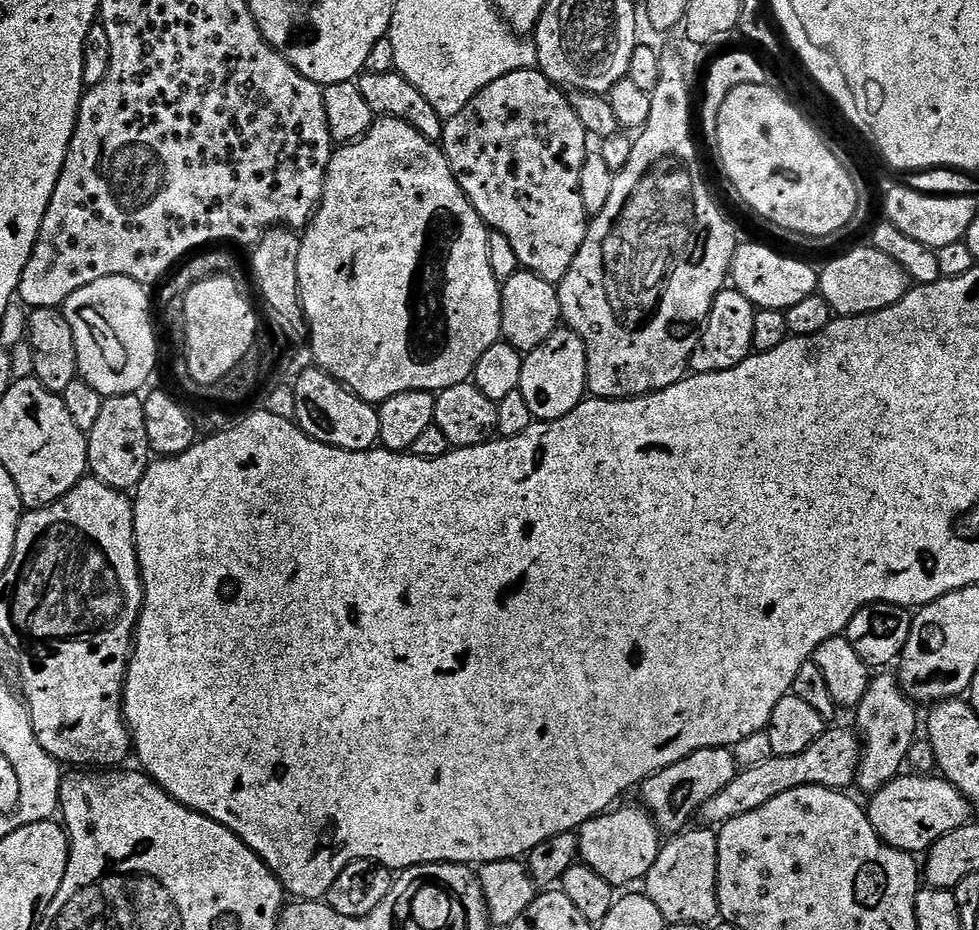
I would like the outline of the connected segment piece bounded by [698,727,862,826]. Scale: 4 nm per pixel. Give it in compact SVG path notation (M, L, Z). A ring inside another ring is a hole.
M829 727L802 754L793 756L773 756L753 768L737 771L734 782L718 790L714 798L710 798L700 807L698 820L704 826L719 826L738 818L742 814L750 814L750 810L758 810L758 806L766 806L766 802L778 798L778 794L786 794L786 790L794 790L798 786L822 786L837 790L848 790L855 785L856 775L860 769L860 753L862 741L851 727Z

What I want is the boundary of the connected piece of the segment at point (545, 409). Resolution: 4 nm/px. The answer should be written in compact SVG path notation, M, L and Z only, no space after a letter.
M567 326L557 328L542 346L524 356L519 392L526 398L537 421L557 420L570 414L586 399L588 392L588 359L586 346L577 332Z

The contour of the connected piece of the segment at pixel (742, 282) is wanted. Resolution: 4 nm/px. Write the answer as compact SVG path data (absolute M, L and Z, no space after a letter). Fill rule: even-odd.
M744 244L737 247L732 259L731 283L750 298L757 309L778 308L786 310L802 298L817 295L820 286L820 272L812 269L804 260L795 260L792 256L783 256L764 244Z

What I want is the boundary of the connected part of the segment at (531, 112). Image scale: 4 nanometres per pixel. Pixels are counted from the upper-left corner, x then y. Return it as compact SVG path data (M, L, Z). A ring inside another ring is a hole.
M523 68L520 72L506 74L502 78L498 78L498 82L490 82L490 86L486 86L486 90L479 92L468 103L466 110L462 110L454 118L447 120L442 141L444 155L448 157L448 164L451 165L453 172L456 173L460 185L464 187L464 193L468 195L468 200L476 207L485 224L488 225L491 231L501 232L506 238L510 238L510 246L514 246L514 252L518 254L521 269L537 272L539 276L543 276L544 279L553 282L563 280L564 275L570 270L570 266L586 238L590 223L588 211L582 202L582 190L580 189L582 166L586 162L590 151L590 145L588 145L590 137L588 131L582 126L582 122L578 122L578 114L574 114L574 110L568 101L568 96L560 92L563 91L539 70Z

